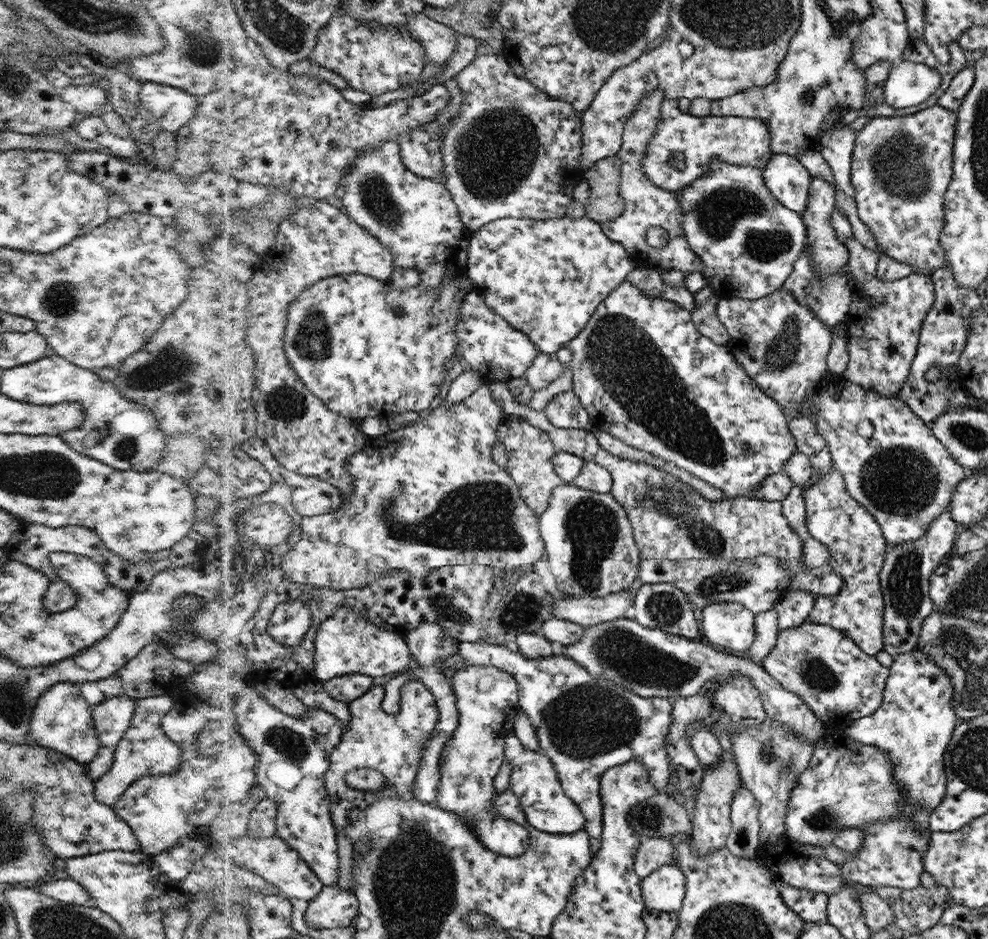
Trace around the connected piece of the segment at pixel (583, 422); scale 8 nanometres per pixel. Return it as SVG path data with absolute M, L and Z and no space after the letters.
M562 392L554 396L548 405L545 413L553 426L562 429L592 429L590 415L580 403L578 396L572 392Z

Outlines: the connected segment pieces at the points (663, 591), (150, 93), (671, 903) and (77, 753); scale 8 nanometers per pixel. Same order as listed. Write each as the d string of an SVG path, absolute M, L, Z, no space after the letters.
M661 582L644 584L636 591L630 616L642 626L662 629L675 635L694 640L699 634L698 622L687 596L673 584Z
M143 81L139 92L141 105L161 122L162 130L175 132L195 116L198 101L179 88Z
M676 863L660 866L641 880L645 906L664 913L678 913L684 905L685 885L685 874Z
M57 682L38 699L29 727L33 742L52 748L82 764L89 763L100 750L101 742L95 731L92 708L82 696L79 683Z

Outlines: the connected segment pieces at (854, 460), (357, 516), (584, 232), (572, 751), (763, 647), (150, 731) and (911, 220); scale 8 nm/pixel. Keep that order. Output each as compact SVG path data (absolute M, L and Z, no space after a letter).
M825 374L825 376L821 378L821 381L818 382L817 389L814 390L814 395L812 395L806 403L799 406L800 417L806 418L809 411L812 409L817 412L816 430L818 430L818 434L825 439L828 445L834 468L841 472L847 484L849 494L852 495L862 507L869 511L870 514L876 516L877 522L881 525L881 530L884 532L885 541L888 545L918 541L919 538L924 537L925 533L929 530L929 526L933 524L939 515L945 512L945 509L950 505L953 494L957 489L957 484L969 473L961 463L958 463L952 457L945 443L934 435L933 428L926 424L908 403L894 397L882 397L882 395L878 395L878 393L874 393L874 391L868 391L860 387L860 385L854 385L846 381L843 374L832 374L830 377L828 377L828 374Z
M482 384L474 395L460 405L442 404L432 410L427 417L421 418L410 427L393 431L388 435L374 437L371 443L354 456L350 457L348 468L353 476L355 484L354 494L347 495L346 506L341 511L332 511L326 514L303 517L303 539L294 550L290 550L282 556L282 569L286 572L292 582L303 585L319 586L319 588L335 588L336 590L350 590L350 588L366 588L373 582L389 576L392 570L404 570L406 574L425 578L430 576L434 570L445 567L449 569L456 565L479 564L491 566L491 568L507 575L513 574L515 570L522 570L522 573L530 573L533 566L542 558L545 550L545 541L538 532L538 516L534 510L526 504L521 495L520 487L514 482L509 471L500 468L492 460L492 447L497 441L497 429L504 422L503 410L494 401L490 393L490 387Z
M562 216L560 218L547 218L546 220L534 220L533 218L500 218L489 222L488 225L482 226L480 230L473 231L470 237L470 258L469 258L469 278L473 282L473 290L485 298L485 302L494 310L495 313L502 315L510 326L522 331L529 336L538 346L541 354L557 354L558 350L566 346L578 333L588 324L600 304L617 289L636 268L636 263L629 257L628 251L619 242L614 242L604 231L601 223L594 219L584 216L580 219L570 219L570 217Z
M462 643L459 654L468 660L469 664L478 666L495 666L513 674L520 687L520 705L532 721L539 742L539 748L555 766L559 781L564 792L581 808L586 822L585 831L590 838L600 839L604 833L604 804L601 802L601 776L606 769L612 768L613 763L626 764L637 760L647 768L650 784L658 792L663 792L671 778L671 766L668 762L664 739L670 724L672 724L672 700L669 697L653 696L644 698L618 683L604 677L591 675L580 663L564 655L529 659L520 651L513 652L506 645L498 646L481 643Z
M774 608L755 615L756 638L747 650L746 658L761 666L762 659L772 650L780 633L779 614Z
M164 695L141 698L136 701L135 711L130 721L131 725L126 729L125 735L120 739L116 747L110 770L94 783L94 796L98 802L112 807L118 798L124 794L128 786L136 782L140 777L144 775L169 776L179 772L184 752L173 740L170 740L169 736L166 736L161 727L162 717L171 709L174 699L173 695Z
M937 104L914 114L876 117L856 132L850 184L860 220L875 236L881 252L918 269L946 266L940 244L944 197L953 173L958 114Z

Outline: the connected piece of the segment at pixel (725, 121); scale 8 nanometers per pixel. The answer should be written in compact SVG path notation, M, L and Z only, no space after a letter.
M664 98L660 105L659 119L661 121L653 137L649 140L644 159L641 160L641 169L647 178L650 178L655 185L662 187L662 190L678 192L706 174L711 169L711 163L714 167L715 163L722 161L738 166L753 166L763 169L772 160L773 151L770 150L769 126L761 118L721 117L712 114L704 117L686 114L680 109L677 99Z

